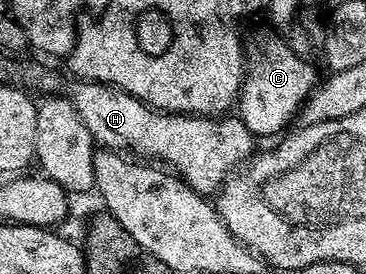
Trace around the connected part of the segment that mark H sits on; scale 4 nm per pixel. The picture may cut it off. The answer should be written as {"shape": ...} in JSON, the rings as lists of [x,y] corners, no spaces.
{"shape":[[[76,80],[70,101],[82,124],[86,124],[101,147],[117,152],[132,149],[133,155],[169,162],[164,164],[183,178],[191,190],[205,196],[215,195],[233,171],[243,167],[257,149],[257,139],[238,116],[199,117],[189,113],[161,112],[107,82]]]}

